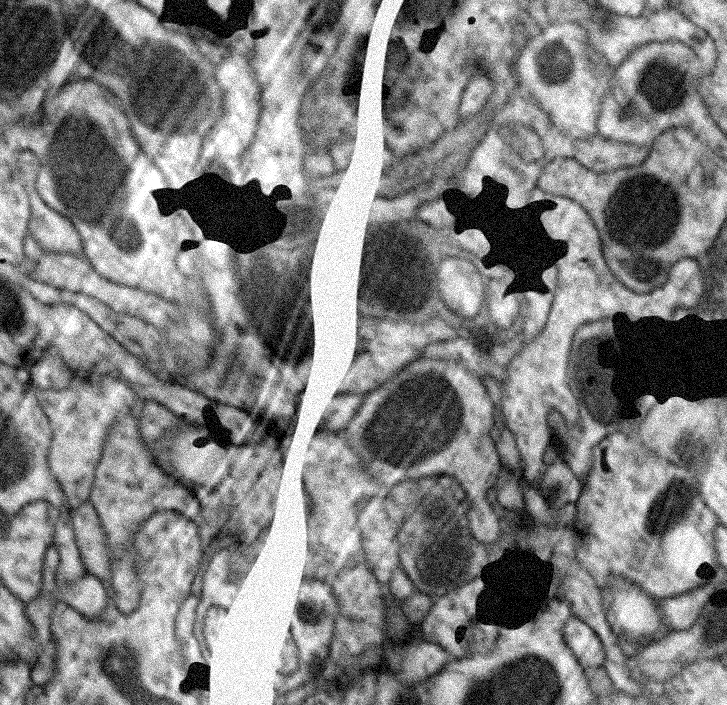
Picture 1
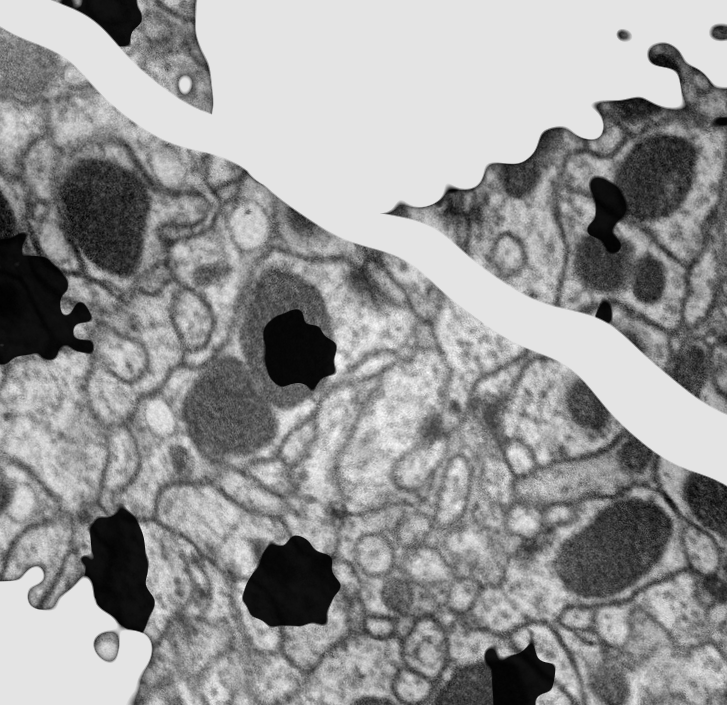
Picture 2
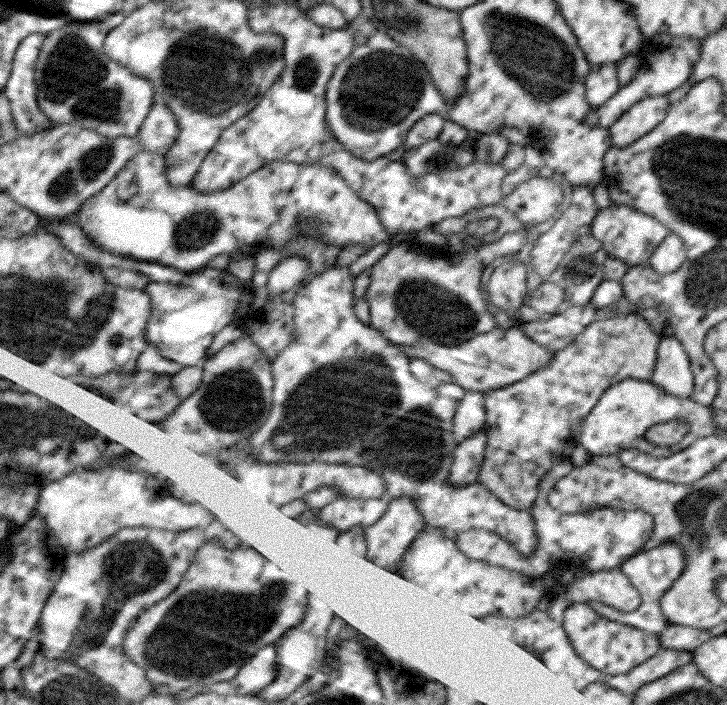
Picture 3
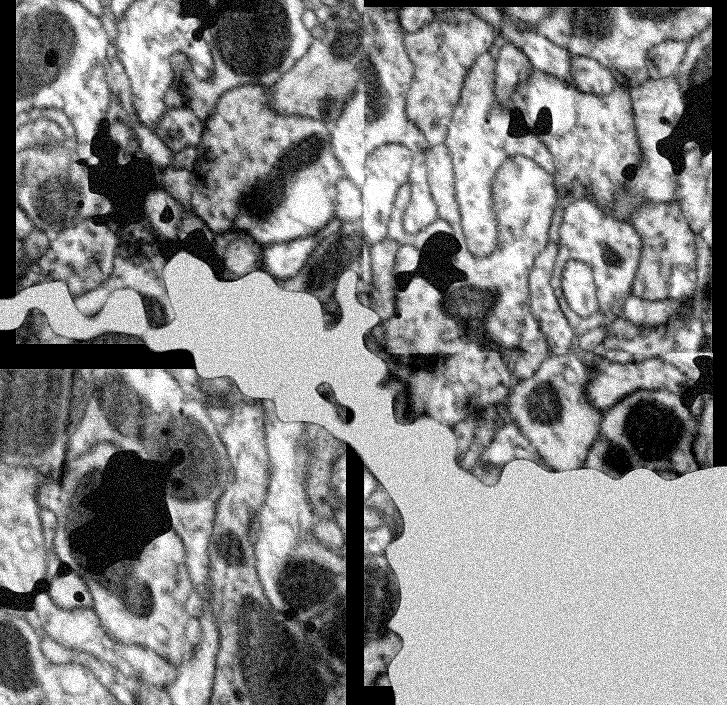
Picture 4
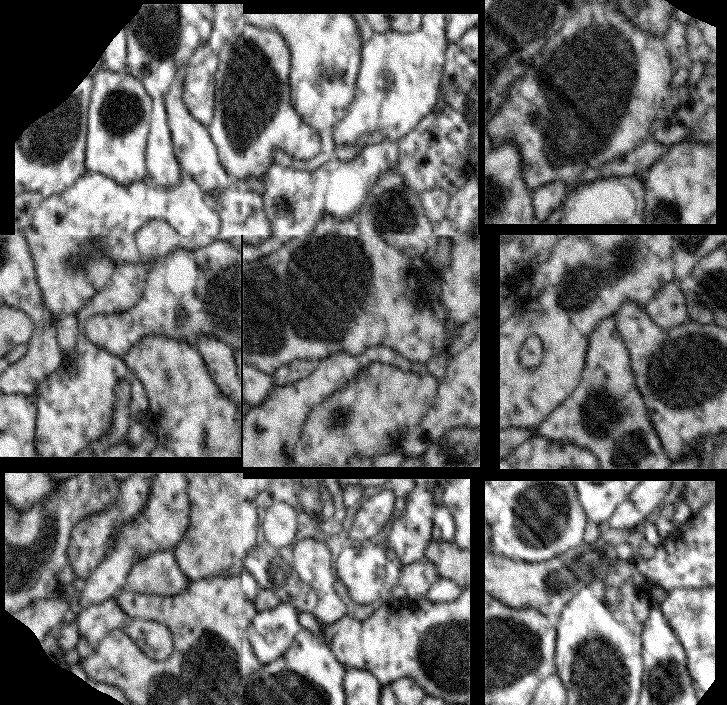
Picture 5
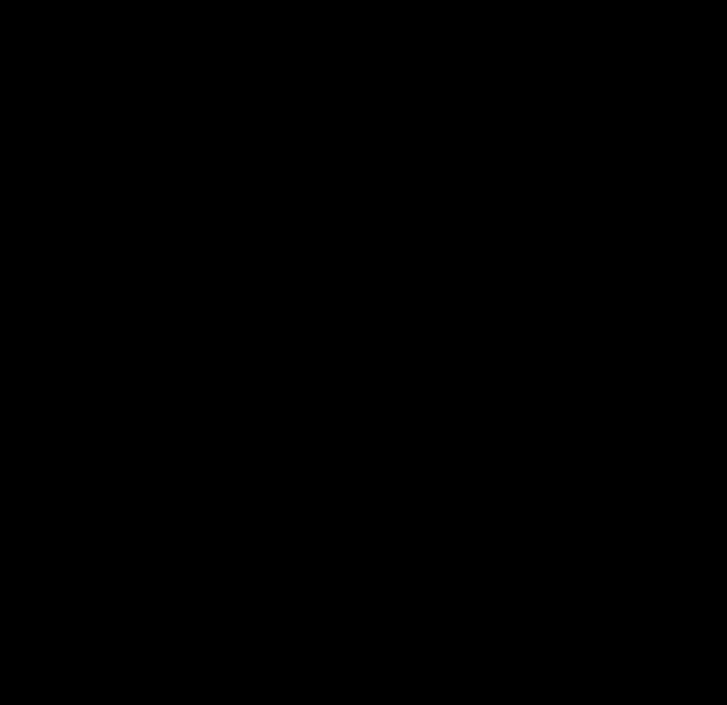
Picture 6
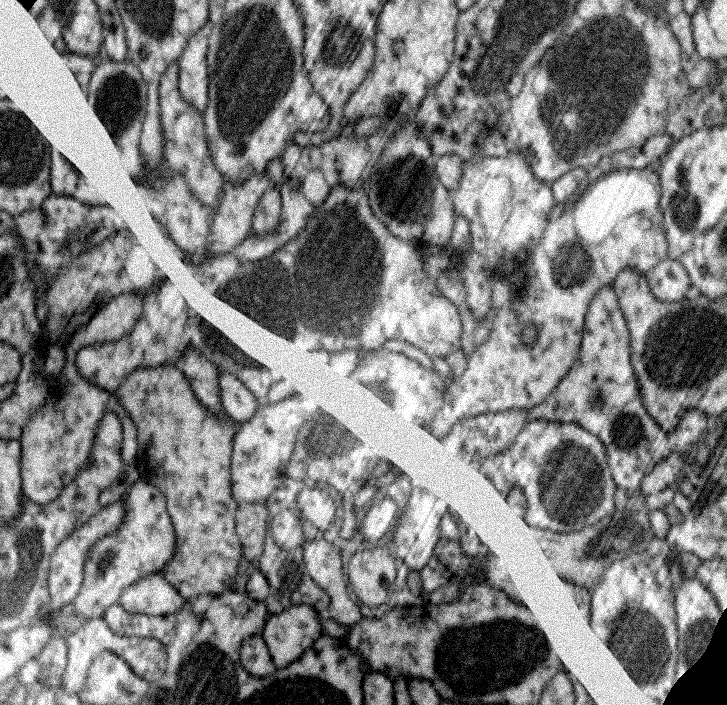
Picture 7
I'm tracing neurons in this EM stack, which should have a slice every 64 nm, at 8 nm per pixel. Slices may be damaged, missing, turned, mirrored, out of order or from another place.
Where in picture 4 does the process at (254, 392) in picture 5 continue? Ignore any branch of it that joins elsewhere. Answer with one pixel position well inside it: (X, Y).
(589, 77)

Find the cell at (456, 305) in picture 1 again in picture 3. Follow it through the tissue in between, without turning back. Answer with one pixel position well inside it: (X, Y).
(290, 273)

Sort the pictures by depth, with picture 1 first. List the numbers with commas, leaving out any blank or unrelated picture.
1, 4, 3, 7, 5, 2

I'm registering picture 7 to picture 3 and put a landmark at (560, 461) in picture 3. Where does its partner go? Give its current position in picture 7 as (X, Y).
(137, 451)

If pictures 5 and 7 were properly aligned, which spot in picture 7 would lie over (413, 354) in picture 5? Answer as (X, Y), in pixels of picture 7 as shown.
(430, 343)

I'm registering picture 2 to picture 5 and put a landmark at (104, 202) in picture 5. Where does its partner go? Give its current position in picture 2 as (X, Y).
(39, 383)

